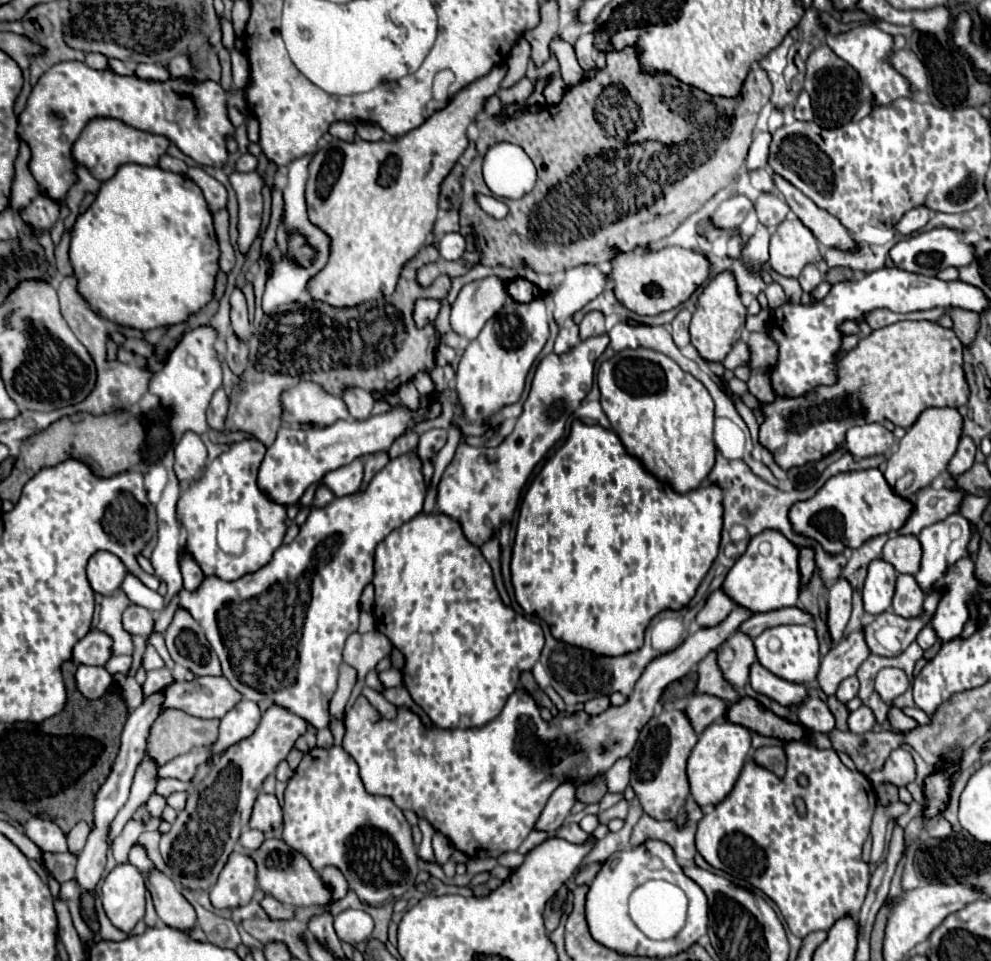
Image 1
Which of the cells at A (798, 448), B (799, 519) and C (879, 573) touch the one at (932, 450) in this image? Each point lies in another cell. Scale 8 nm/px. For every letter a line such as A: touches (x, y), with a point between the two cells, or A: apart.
A: touches (932, 406)
B: touches (886, 481)
C: apart

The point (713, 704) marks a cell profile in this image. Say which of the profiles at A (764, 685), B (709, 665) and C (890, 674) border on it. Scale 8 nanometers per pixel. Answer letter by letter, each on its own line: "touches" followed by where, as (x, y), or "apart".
A: apart
B: touches (714, 696)
C: apart

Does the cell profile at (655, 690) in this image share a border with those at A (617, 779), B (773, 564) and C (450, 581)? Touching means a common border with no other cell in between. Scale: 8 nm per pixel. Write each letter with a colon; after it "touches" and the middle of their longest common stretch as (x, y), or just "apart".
A: touches (614, 762)
B: touches (746, 607)
C: touches (483, 724)

